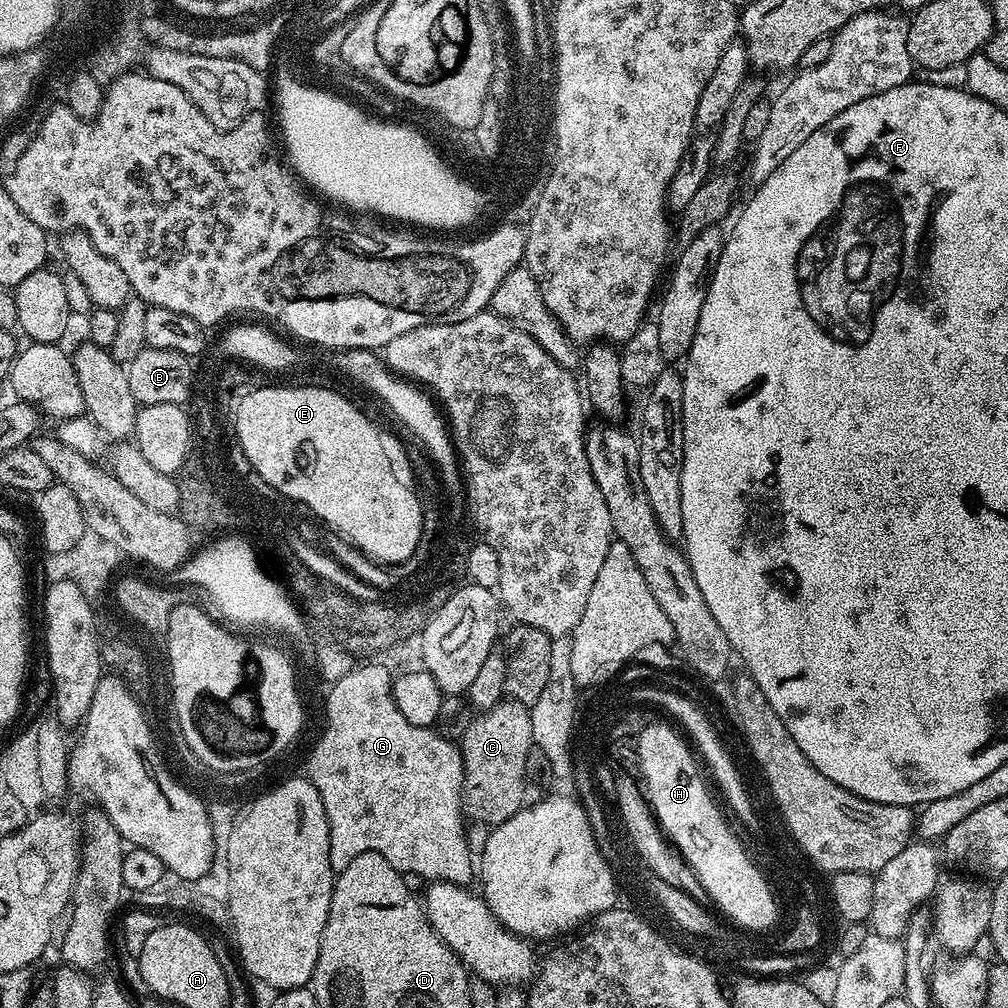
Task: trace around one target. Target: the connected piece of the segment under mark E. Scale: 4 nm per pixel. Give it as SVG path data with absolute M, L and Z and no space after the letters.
M256 386L244 397L239 397L238 403L238 438L244 443L246 449L246 458L254 462L255 469L259 469L265 482L274 486L274 490L281 492L297 503L304 505L309 513L317 521L323 522L327 527L335 529L340 535L350 543L355 544L365 553L377 562L383 562L388 566L400 566L408 562L415 554L415 548L418 546L420 531L423 530L423 510L416 512L416 504L419 500L412 500L408 496L408 490L402 486L399 471L394 467L393 457L386 447L385 437L380 437L380 432L363 416L361 409L345 393L336 392L330 388L317 388L309 386L280 386L284 388L274 388L278 386Z

